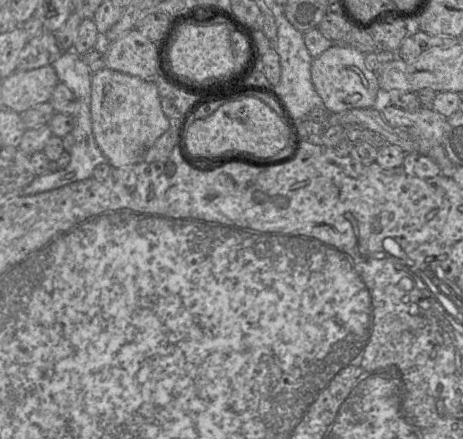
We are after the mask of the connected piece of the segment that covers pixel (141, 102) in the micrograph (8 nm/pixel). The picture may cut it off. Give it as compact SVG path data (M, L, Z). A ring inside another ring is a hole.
M109 68L92 74L91 119L96 144L112 168L128 167L140 159L144 152L170 128L170 120L161 107L161 97L153 79L141 79Z

